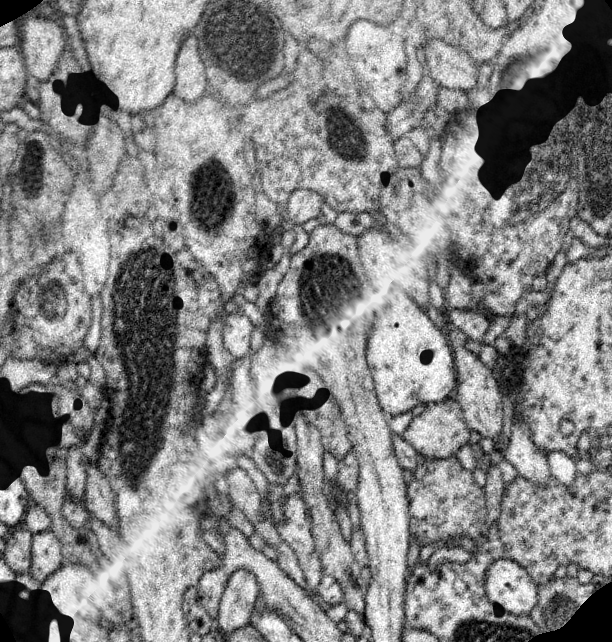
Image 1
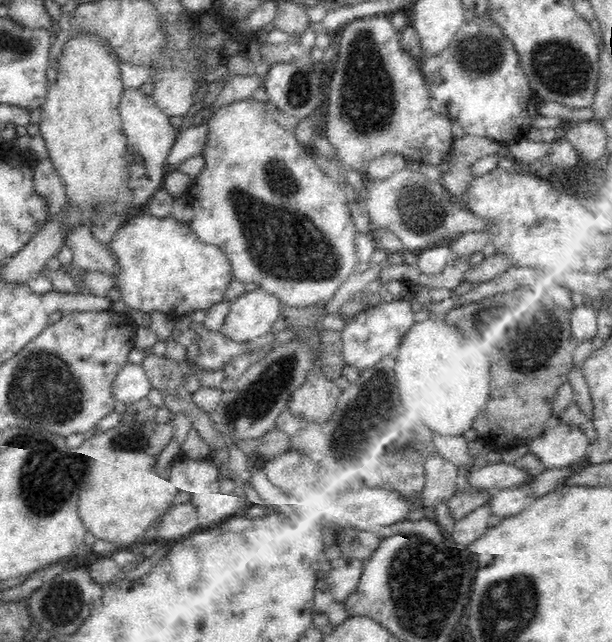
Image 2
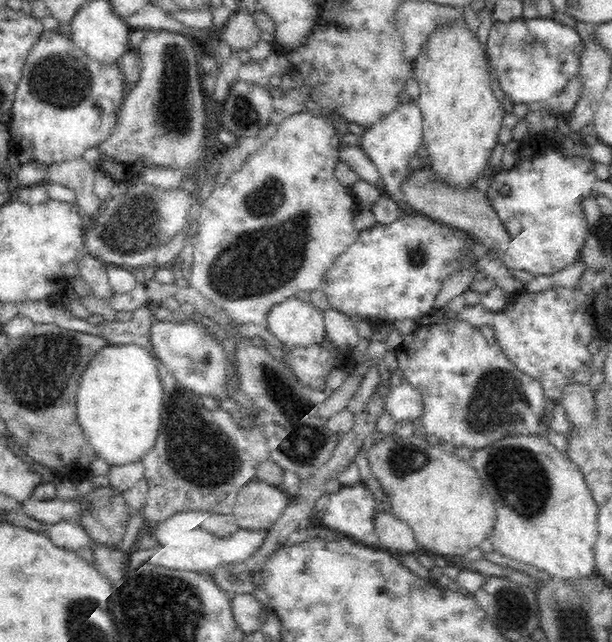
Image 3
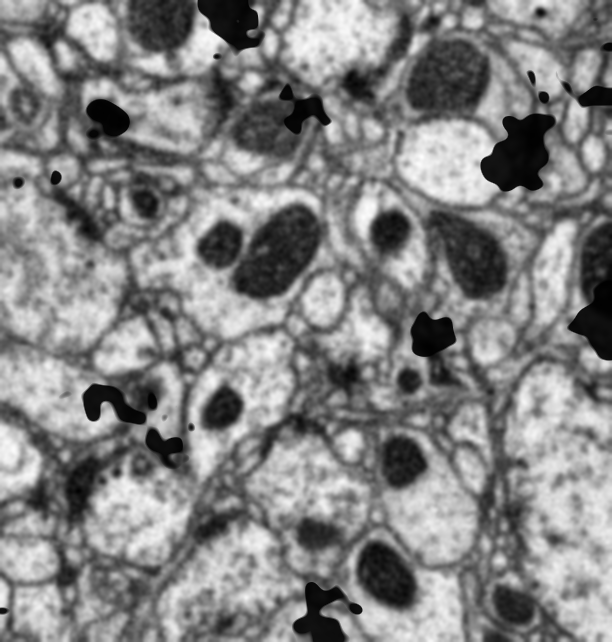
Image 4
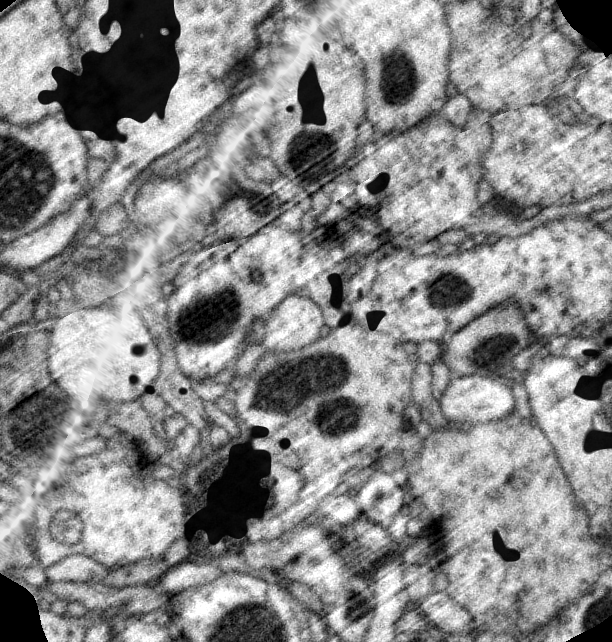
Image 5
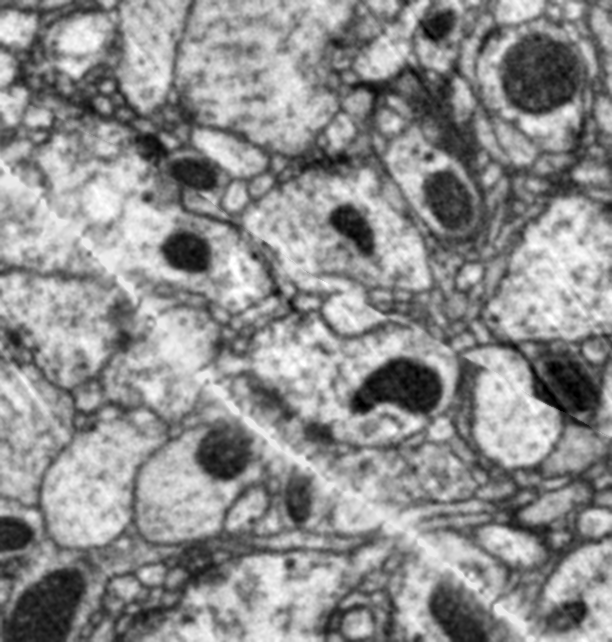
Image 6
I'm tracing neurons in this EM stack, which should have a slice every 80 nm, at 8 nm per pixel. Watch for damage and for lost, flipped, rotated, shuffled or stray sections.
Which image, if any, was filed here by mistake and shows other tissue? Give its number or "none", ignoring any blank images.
1

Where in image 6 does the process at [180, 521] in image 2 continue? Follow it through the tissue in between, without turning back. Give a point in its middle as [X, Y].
[243, 517]

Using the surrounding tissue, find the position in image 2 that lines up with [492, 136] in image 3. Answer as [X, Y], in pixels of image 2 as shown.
[52, 134]

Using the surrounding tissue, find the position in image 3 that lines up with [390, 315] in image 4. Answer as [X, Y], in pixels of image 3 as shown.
[283, 385]

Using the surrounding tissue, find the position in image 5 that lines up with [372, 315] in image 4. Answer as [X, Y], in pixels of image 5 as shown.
[267, 272]

